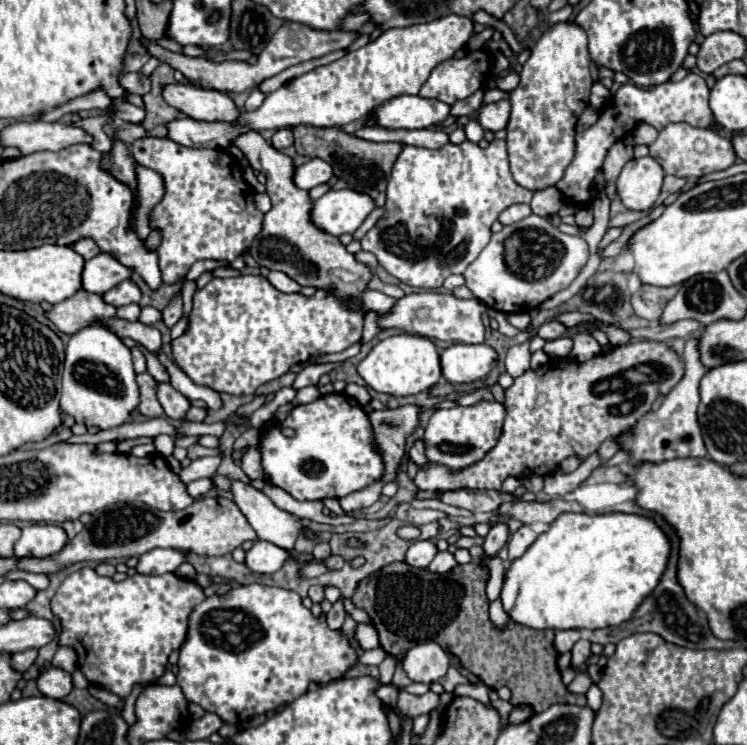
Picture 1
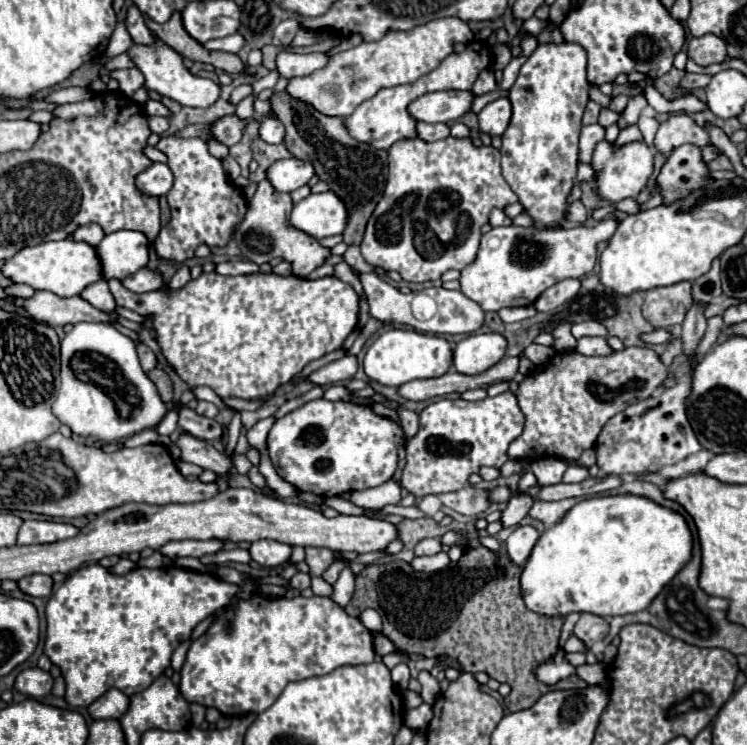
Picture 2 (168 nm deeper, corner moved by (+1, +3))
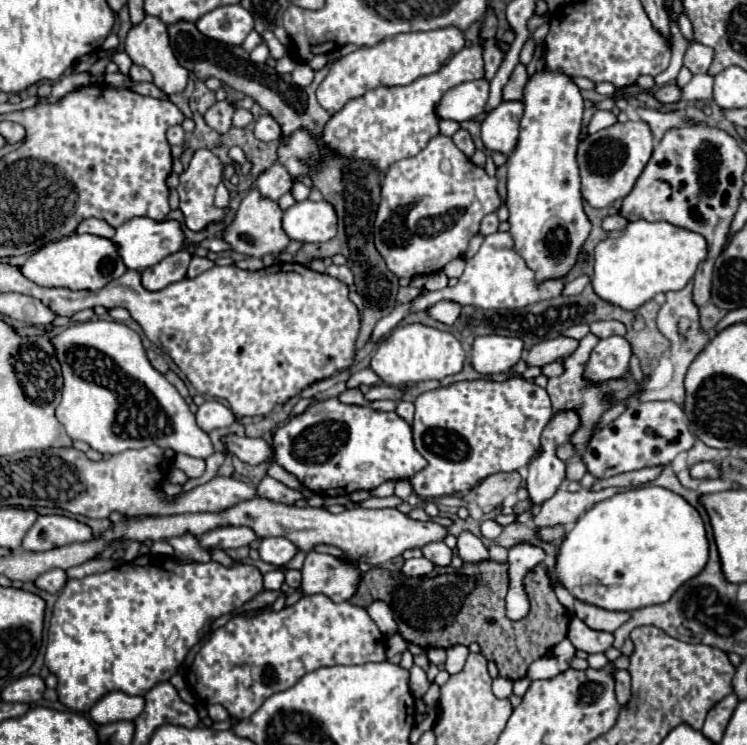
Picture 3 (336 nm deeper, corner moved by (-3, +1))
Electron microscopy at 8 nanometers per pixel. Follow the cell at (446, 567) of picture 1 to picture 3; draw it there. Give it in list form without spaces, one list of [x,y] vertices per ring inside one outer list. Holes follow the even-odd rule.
[[[425,557],[409,559],[409,561],[405,561],[405,565],[403,565],[403,573],[405,573],[405,575],[409,575],[409,577],[429,575],[433,569],[435,569],[435,565],[433,565],[429,559],[425,559]]]

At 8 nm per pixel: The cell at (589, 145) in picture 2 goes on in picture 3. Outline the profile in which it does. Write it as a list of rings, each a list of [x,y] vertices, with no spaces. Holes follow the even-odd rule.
[[[595,111],[595,115],[591,117],[587,133],[597,133],[597,131],[601,131],[605,127],[611,127],[613,123],[617,123],[617,117],[611,111]]]

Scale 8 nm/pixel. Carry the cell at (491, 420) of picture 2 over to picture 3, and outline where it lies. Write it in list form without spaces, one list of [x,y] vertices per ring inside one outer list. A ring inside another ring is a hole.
[[[523,377],[505,383],[465,381],[429,391],[415,401],[413,441],[427,459],[427,467],[409,479],[421,499],[459,495],[485,477],[499,471],[527,467],[539,449],[541,431],[551,419],[551,403],[545,389]]]

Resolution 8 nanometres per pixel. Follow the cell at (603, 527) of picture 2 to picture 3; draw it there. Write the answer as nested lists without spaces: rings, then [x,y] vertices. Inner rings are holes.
[[[637,487],[621,491],[585,511],[565,535],[555,555],[551,585],[563,585],[575,599],[605,607],[607,611],[635,611],[669,601],[669,597],[707,563],[709,543],[701,515],[679,495],[663,487]]]

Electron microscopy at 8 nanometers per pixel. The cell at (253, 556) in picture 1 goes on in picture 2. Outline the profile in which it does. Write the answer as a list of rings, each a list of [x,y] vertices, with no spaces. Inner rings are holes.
[[[263,539],[263,541],[251,543],[249,553],[251,553],[251,559],[257,563],[261,563],[265,567],[277,567],[277,565],[283,565],[285,561],[289,561],[291,547],[285,543],[279,543],[279,541]]]

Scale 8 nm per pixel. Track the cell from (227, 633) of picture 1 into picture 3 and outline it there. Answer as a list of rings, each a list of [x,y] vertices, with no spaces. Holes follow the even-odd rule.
[[[305,595],[295,605],[281,611],[261,609],[253,617],[237,615],[227,625],[219,627],[195,655],[187,671],[187,685],[205,703],[223,705],[233,719],[247,719],[253,715],[253,711],[257,711],[257,707],[261,707],[261,703],[265,703],[265,699],[289,689],[305,673],[321,667],[361,665],[369,661],[385,661],[385,637],[369,613],[363,607],[351,605],[349,601],[335,603],[325,595]]]

